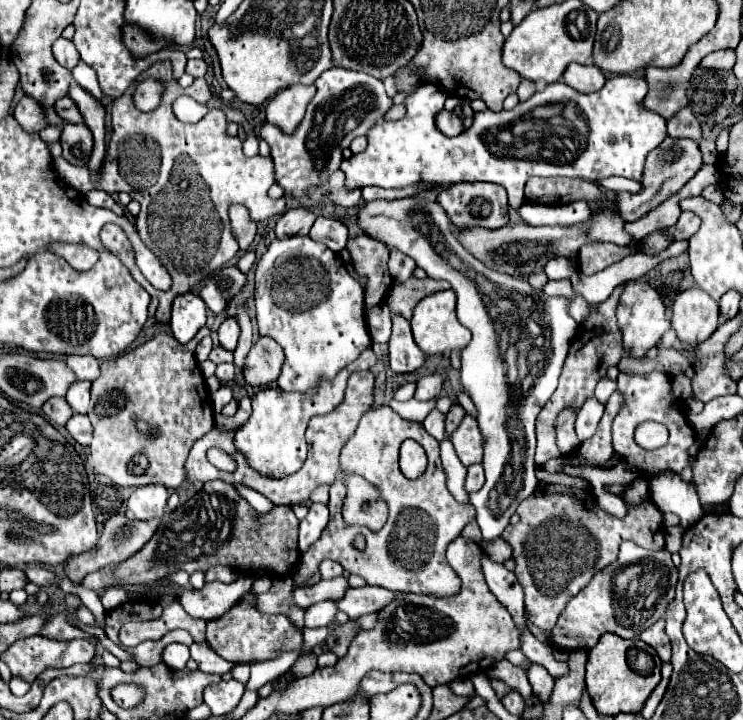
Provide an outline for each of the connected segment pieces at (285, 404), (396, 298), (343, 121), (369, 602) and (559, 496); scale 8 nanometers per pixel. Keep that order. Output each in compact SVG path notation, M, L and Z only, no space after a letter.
M369 347L365 349L365 353L361 353L361 357L353 365L341 369L341 373L337 373L333 381L323 381L319 387L311 389L309 393L287 393L277 387L259 389L253 397L253 413L249 421L235 431L237 451L243 453L247 463L255 471L259 471L263 477L279 479L279 477L287 477L299 471L307 457L307 443L305 443L303 433L307 429L309 419L313 415L333 411L345 397L347 379L351 377L351 373L359 369L371 369L373 365L375 365L375 353Z
M409 277L407 281L393 285L391 289L391 299L389 299L389 309L391 313L401 313L405 319L411 319L411 313L415 309L415 305L437 291L445 291L451 289L451 285L447 281L437 281L437 279L417 279L417 277Z
M341 67L327 69L315 81L317 93L307 107L307 113L293 133L281 133L277 125L263 123L261 137L271 147L275 163L275 181L291 197L309 197L309 189L327 183L329 175L339 171L343 161L343 149L357 135L365 135L385 113L393 107L393 99L385 93L385 85L377 77L369 77L361 71L349 71Z
M349 587L345 591L345 597L337 599L335 605L339 611L347 613L349 617L361 617L365 613L377 613L389 605L389 601L395 601L397 597L405 597L407 593L401 591L389 591L383 587Z
M541 483L533 497L527 497L519 505L517 515L521 521L509 525L501 537L513 547L513 559L517 561L515 575L525 593L525 611L529 621L541 631L551 631L569 599L573 599L597 571L617 559L623 541L633 541L653 551L665 545L663 517L651 501L645 501L639 509L627 507L627 517L617 519L599 509L591 489Z

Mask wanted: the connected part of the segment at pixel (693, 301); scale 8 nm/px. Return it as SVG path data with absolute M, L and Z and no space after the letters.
M691 287L677 295L671 307L671 325L681 343L699 345L719 327L719 305L699 287Z

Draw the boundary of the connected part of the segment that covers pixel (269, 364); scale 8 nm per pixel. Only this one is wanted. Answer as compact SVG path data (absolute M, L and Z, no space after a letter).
M259 337L245 361L245 381L253 387L275 383L281 375L281 365L285 363L285 353L271 337Z

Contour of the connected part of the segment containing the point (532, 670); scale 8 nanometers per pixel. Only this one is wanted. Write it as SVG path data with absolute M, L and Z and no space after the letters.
M531 663L529 667L525 667L525 673L527 673L527 679L533 687L533 693L539 697L539 699L549 699L549 693L553 691L553 683L555 679L549 675L549 671L545 671L543 665L537 665L537 663Z

